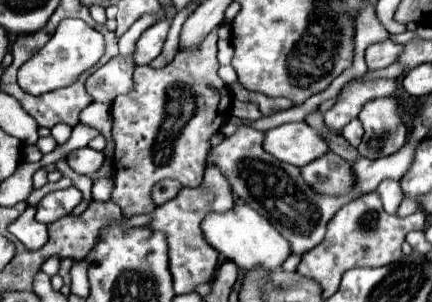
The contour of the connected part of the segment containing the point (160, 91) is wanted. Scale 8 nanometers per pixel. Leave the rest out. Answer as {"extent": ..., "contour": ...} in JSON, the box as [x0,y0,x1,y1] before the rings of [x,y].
{"extent":[112,28,232,216],"contour":[[[214,28],[214,32],[208,34],[208,38],[200,44],[200,48],[198,48],[194,54],[178,52],[176,58],[174,58],[168,66],[164,66],[164,68],[160,68],[160,70],[154,70],[154,68],[150,68],[150,66],[138,66],[138,68],[134,70],[134,88],[132,88],[132,92],[128,92],[128,94],[124,94],[124,96],[118,96],[118,98],[114,100],[114,104],[112,104],[112,120],[114,120],[112,136],[114,136],[114,142],[116,142],[116,150],[114,150],[114,190],[112,190],[112,202],[116,202],[116,204],[122,208],[122,212],[124,212],[126,216],[152,212],[152,210],[156,208],[154,202],[152,202],[152,198],[150,198],[152,188],[154,188],[156,182],[160,182],[160,180],[164,180],[164,178],[176,178],[182,186],[190,186],[190,188],[196,188],[196,186],[202,182],[202,176],[204,176],[204,170],[206,170],[206,158],[208,158],[208,152],[210,152],[208,138],[210,138],[214,132],[218,132],[218,128],[222,126],[222,122],[226,122],[226,118],[230,116],[230,102],[232,102],[226,84],[224,84],[224,82],[218,78],[218,74],[216,74],[216,70],[218,70],[218,58],[216,58],[216,54],[218,54],[216,40],[218,40],[218,38],[216,38],[216,32],[218,32],[218,28]]]}

